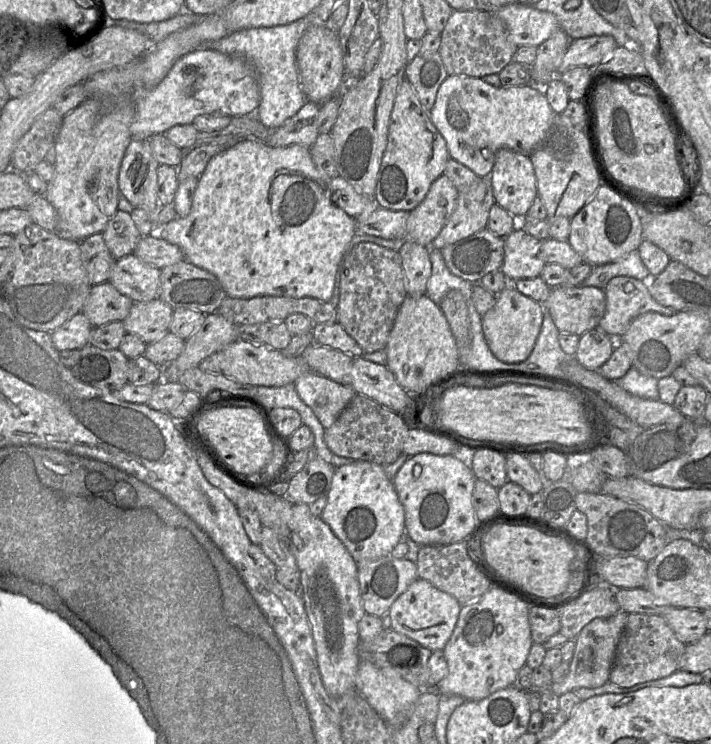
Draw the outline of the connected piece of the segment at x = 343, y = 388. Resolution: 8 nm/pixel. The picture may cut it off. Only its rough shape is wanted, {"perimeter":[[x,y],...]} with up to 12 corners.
{"perimeter":[[311,370],[294,386],[325,429],[357,394]]}

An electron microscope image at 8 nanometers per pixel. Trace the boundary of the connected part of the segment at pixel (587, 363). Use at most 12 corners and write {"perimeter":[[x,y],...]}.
{"perimeter":[[596,327],[580,336],[576,360],[598,370],[615,340]]}

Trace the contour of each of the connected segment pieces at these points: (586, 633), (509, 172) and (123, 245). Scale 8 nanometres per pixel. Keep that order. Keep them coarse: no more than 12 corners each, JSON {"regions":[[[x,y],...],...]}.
{"regions":[[[628,613],[595,618],[575,638],[560,696],[607,683]],[[500,149],[495,202],[517,219],[538,196],[529,154]],[[116,211],[102,235],[115,260],[133,254],[142,238],[131,214]]]}

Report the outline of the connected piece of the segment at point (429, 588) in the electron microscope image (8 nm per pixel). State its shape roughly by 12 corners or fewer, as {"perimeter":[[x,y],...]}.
{"perimeter":[[417,578],[384,624],[443,650],[462,604]]}

